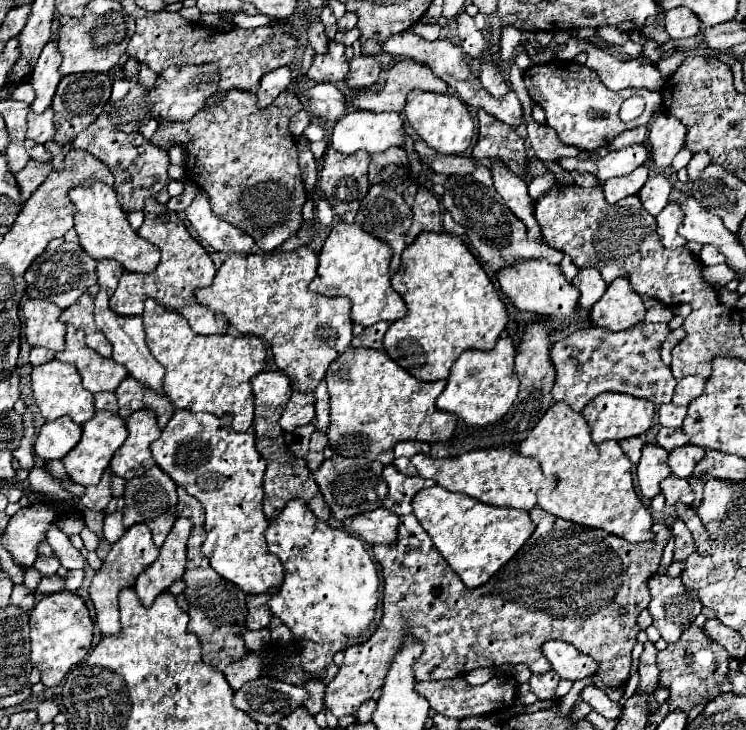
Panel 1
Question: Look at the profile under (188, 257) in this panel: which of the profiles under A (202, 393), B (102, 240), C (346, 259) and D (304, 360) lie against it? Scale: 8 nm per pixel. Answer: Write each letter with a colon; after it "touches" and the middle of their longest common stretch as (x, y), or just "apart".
A: touches (181, 315)
B: touches (159, 255)
C: apart
D: touches (205, 306)

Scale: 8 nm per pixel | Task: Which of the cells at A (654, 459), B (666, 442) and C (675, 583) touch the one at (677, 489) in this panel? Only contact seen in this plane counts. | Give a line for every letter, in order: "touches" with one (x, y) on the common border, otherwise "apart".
A: touches (662, 480)
B: apart
C: apart

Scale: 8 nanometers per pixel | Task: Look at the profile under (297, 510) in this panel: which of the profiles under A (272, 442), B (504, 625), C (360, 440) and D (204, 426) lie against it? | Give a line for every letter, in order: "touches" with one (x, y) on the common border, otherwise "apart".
A: touches (306, 506)
B: touches (373, 558)
C: apart
D: touches (265, 537)

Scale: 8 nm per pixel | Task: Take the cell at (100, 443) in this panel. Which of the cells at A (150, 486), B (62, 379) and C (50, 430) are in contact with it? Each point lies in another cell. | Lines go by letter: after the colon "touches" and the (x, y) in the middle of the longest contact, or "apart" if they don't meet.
A: apart
B: touches (89, 418)
C: touches (75, 444)

